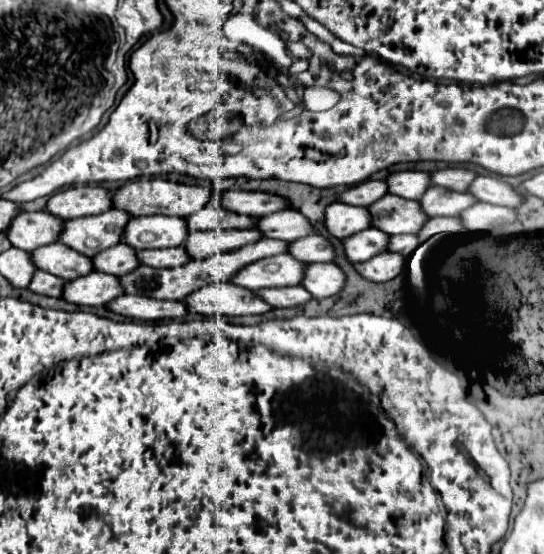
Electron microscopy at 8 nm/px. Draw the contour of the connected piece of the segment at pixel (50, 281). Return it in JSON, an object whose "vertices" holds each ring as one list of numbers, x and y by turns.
{"vertices":[[36,272,36,276,32,276,30,284,28,284,28,290,36,292,36,294,42,294,42,296,62,296,62,286,64,286,66,280,58,278,58,276,52,276,48,272]]}

